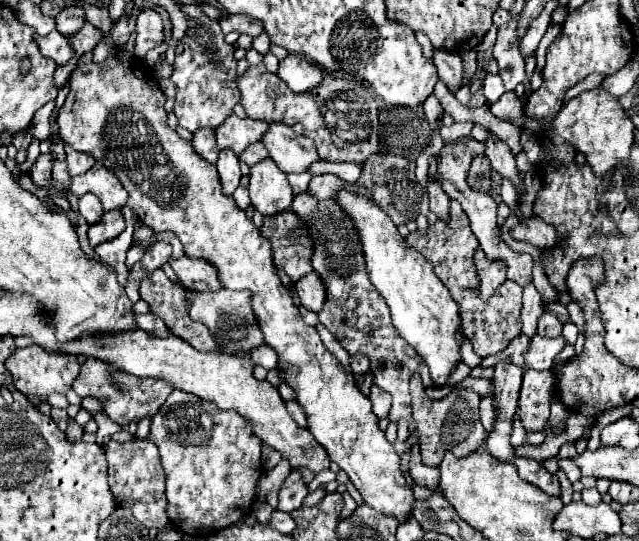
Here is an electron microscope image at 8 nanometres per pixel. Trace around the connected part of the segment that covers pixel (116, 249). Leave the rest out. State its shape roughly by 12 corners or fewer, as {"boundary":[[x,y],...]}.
{"boundary":[[134,226],[96,246],[96,256],[110,262],[118,282],[128,278],[126,252],[132,246]]}

